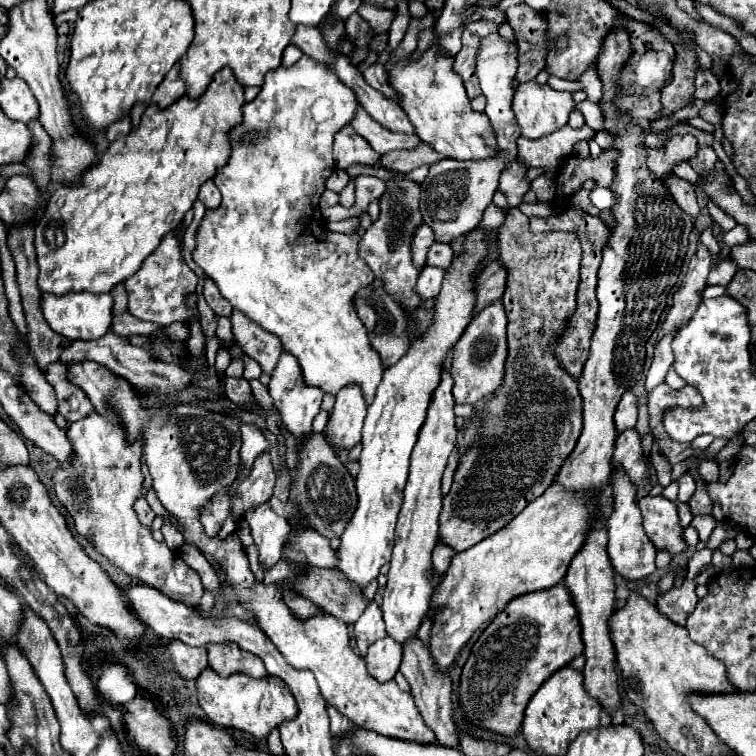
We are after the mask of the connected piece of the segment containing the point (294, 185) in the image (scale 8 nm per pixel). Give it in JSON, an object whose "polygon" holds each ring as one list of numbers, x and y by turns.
{"polygon":[[306,55,292,67,268,71,256,99,244,103,242,123,230,131,230,159,214,177,222,193,222,203,216,211,206,211,200,221,192,259,206,277,214,279,220,295,230,301,232,307,258,323,264,331,280,337,284,351,298,359,308,385,336,395,344,385,356,383,362,387,366,403,372,403,384,367,368,343,368,331,364,331,364,323,360,323,356,307,352,307,352,299,360,287,372,283,374,275,358,255,360,235,328,231,318,207,326,179,336,167,332,159,334,133,350,123,356,105,356,95,332,71]]}

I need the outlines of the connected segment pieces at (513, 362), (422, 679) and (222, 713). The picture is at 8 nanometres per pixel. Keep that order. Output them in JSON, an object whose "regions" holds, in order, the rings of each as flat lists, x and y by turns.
{"regions":[[[510,209,506,221,498,227,496,235,498,259,508,271,508,283,502,297,508,315,508,359,506,377,500,391,484,407,484,427,474,441,462,463,454,473,450,493,442,499,438,541,454,551,466,551,480,543,488,535,494,535,508,525,530,501,538,499,546,487,556,479,560,465,566,461,582,431,582,399,578,383,552,359,546,351,548,343,566,327,566,319,576,307,576,287,580,281,580,241,574,233,532,233,528,229,528,217,520,209]],[[418,637,408,639,408,643,402,645,402,665,400,665,402,675,406,677,406,681,410,683,410,693,414,697,414,703,424,719,424,723,436,733,438,743,446,745,446,747,458,747,458,735,454,729,454,699,452,699,452,685,448,679,448,673,438,673,438,669,434,667,434,661,430,659,424,643]],[[206,667,196,677,196,691,198,705,206,713,208,721,212,721,218,727,242,729,260,739,268,737,272,727,278,727,284,719,294,717,298,711,290,687,282,679,276,679,272,675,266,675,262,679,248,677,244,673,232,673,228,677,222,677,210,667]]]}

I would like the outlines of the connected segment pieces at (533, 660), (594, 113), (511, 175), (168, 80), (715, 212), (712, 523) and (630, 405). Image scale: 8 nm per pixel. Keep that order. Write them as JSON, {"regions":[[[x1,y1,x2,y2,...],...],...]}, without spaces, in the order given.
{"regions":[[[562,583,548,591,512,599,482,631,462,667,458,699,466,723,504,737,516,735,530,697,554,671,578,657,582,649,578,613]],[[584,100,575,105,585,118,585,124,595,131,604,131,604,116,598,104]],[[512,161,500,177,500,191,508,197,510,207,518,207,522,203,524,193,528,191,530,181,526,181,526,167,520,165,518,161]],[[178,65,164,77,164,81,160,83,160,87,156,89,154,97,152,97,152,103,160,109,166,109,170,107,176,99,180,99,184,95,184,81,178,77]],[[708,201,708,211,710,211,710,217,724,229,724,231,730,231,734,225,736,225,736,221,728,215,728,213,724,213,716,203,712,203,712,201]],[[695,516,691,521,691,526,694,526,699,535,700,541,708,541,710,534,716,527,716,520,712,516]],[[626,391,616,407,616,413,614,413,614,423,616,423,616,431,626,431,626,429,634,429,636,425,636,417,638,417,638,411,636,411,636,397]]]}

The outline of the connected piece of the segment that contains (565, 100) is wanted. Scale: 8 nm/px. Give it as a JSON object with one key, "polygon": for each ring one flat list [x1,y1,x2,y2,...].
{"polygon":[[536,81,520,83,512,103,522,137,540,139,568,123,568,115,574,109,570,93,560,93,550,85,538,85]]}

